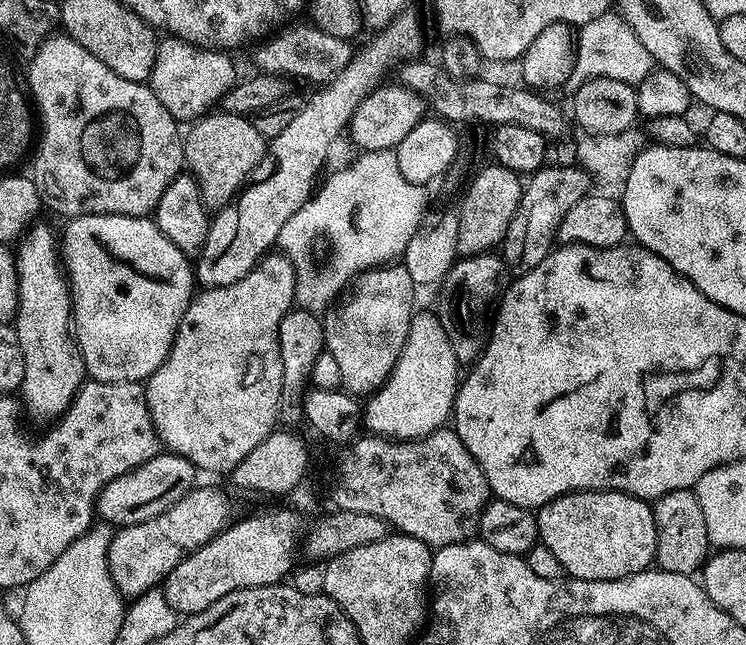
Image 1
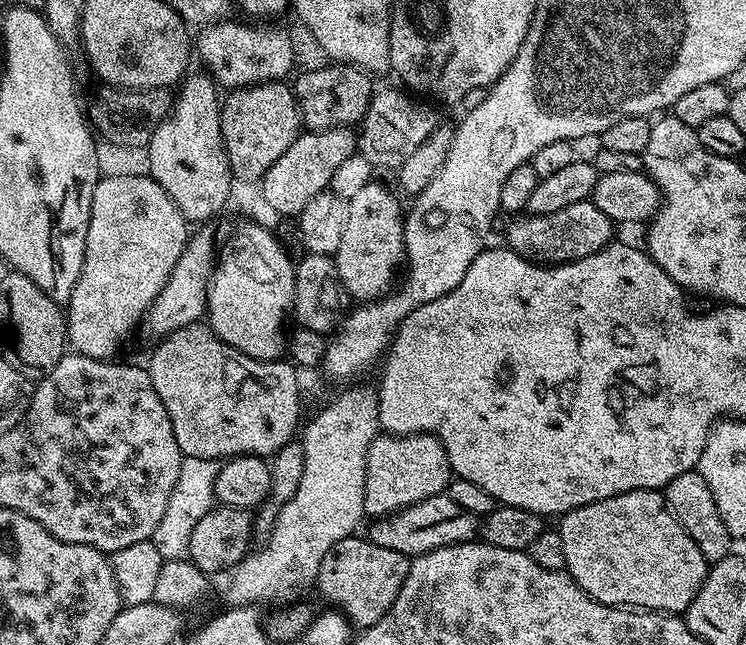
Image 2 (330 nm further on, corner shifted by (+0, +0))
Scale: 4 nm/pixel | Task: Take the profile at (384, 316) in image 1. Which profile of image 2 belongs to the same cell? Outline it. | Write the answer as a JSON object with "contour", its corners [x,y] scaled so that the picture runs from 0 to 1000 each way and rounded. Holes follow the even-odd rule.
{"contour":[[[505,282],[488,287],[465,313],[468,330],[464,336],[464,353],[448,395],[453,431],[471,464],[473,459],[477,468],[503,468],[520,457],[527,445],[525,426],[543,402],[544,335],[539,322],[536,329],[536,316],[531,312],[529,301]]]}

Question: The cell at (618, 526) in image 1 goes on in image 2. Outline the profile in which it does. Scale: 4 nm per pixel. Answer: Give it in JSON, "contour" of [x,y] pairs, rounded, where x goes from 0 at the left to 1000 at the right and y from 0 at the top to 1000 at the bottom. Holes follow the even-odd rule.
{"contour":[[[862,757],[854,763],[782,781],[755,795],[748,811],[761,891],[782,918],[791,921],[791,927],[808,936],[891,952],[917,952],[949,895],[950,868],[944,864],[941,853],[936,853],[936,847],[930,847],[930,834],[925,834],[925,828],[920,828],[920,822],[914,822],[912,811],[901,802],[901,792],[890,780],[889,761]]]}

